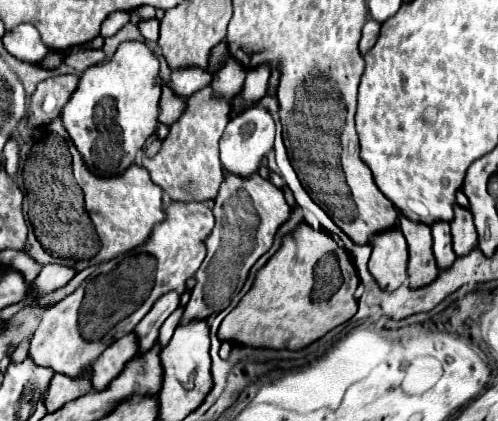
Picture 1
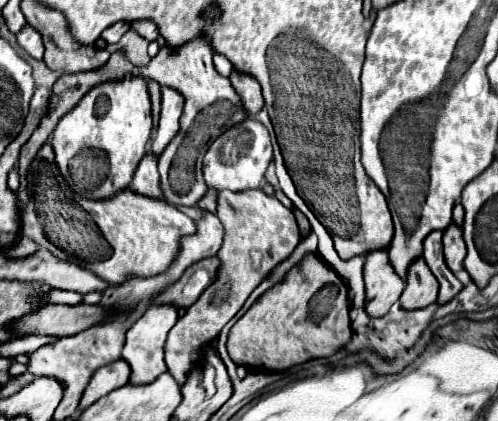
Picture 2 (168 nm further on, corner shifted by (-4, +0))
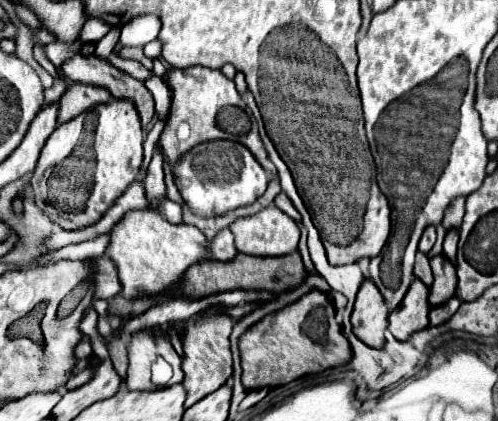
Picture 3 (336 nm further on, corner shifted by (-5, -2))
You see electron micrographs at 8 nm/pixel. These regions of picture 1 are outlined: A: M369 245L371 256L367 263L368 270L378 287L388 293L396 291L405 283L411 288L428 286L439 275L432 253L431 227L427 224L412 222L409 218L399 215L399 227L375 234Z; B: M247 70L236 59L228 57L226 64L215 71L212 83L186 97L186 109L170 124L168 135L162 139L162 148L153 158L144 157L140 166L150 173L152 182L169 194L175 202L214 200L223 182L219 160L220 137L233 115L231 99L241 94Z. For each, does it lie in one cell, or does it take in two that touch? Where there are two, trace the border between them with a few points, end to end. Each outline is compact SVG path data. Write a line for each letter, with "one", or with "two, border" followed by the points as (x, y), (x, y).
A: two, border (399, 227), (398, 229), (407, 246), (407, 282)
B: two, border (209, 84), (216, 94), (230, 99)

